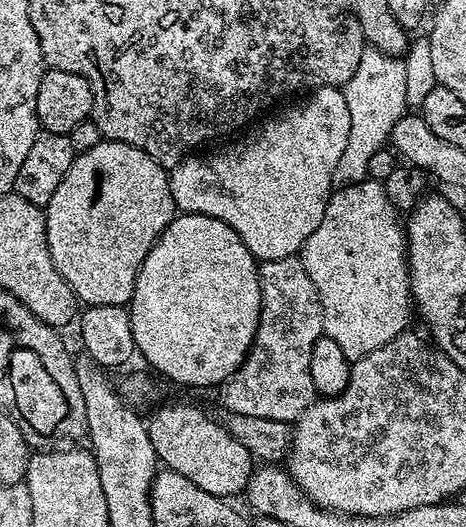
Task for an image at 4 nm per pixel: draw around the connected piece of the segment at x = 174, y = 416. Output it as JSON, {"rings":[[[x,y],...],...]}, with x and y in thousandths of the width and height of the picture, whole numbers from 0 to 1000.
{"rings":[[[384,763],[378,770],[350,770],[315,801],[320,835],[333,852],[333,867],[356,890],[397,903],[397,911],[414,911],[423,926],[448,934],[481,949],[502,947],[502,937],[519,939],[530,926],[530,913],[543,898],[543,871],[526,858],[526,843],[509,843],[500,827],[479,808],[476,799],[451,793],[427,770],[408,770],[401,763]]]}

